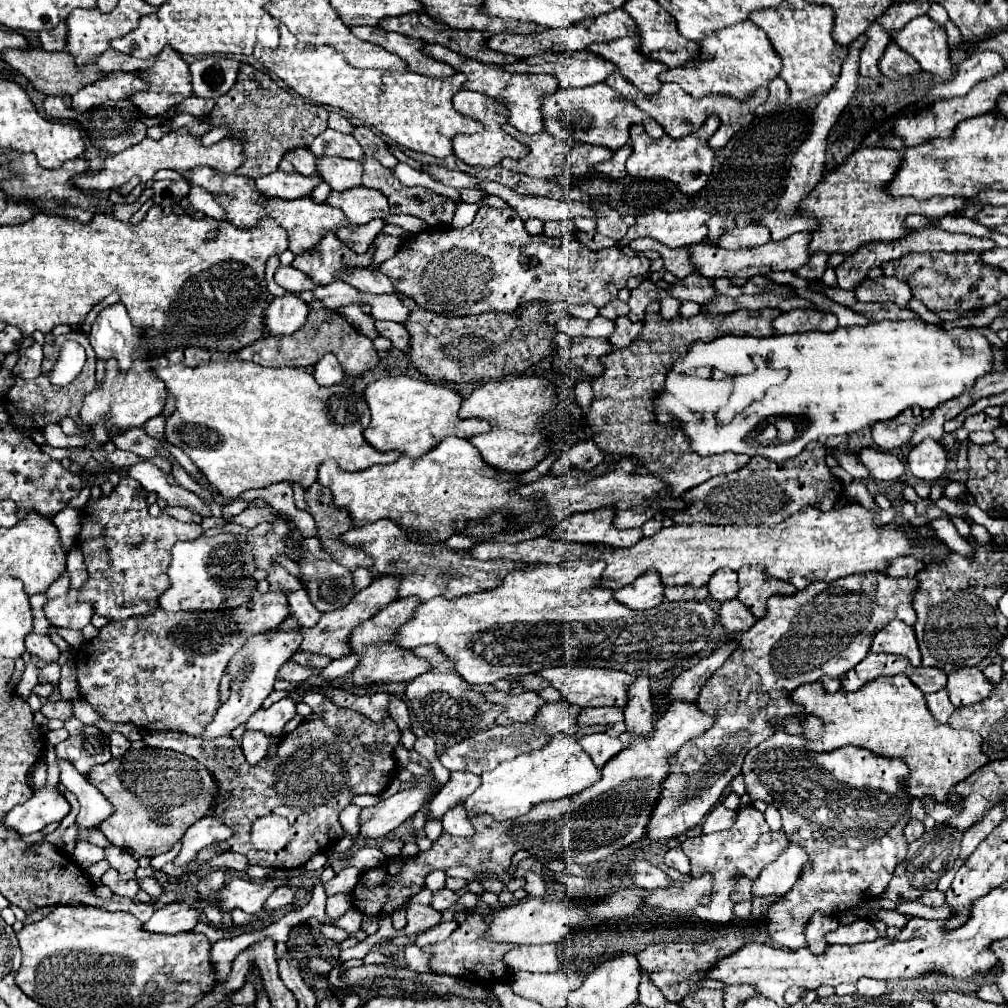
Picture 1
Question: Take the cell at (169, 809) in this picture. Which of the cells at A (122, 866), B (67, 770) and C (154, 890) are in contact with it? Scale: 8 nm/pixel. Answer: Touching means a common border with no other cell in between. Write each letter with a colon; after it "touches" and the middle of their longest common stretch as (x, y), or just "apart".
A: touches (126, 849)
B: touches (104, 797)
C: apart

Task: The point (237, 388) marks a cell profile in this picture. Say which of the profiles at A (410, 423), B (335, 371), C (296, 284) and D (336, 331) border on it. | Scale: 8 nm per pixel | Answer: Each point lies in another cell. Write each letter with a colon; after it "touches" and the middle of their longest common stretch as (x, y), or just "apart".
A: touches (366, 427)
B: touches (323, 385)
C: apart
D: touches (268, 366)

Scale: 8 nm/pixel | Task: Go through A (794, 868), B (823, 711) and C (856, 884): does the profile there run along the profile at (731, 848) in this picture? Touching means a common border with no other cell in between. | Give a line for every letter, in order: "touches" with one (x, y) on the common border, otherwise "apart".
A: touches (773, 861)
B: apart
C: touches (786, 835)

